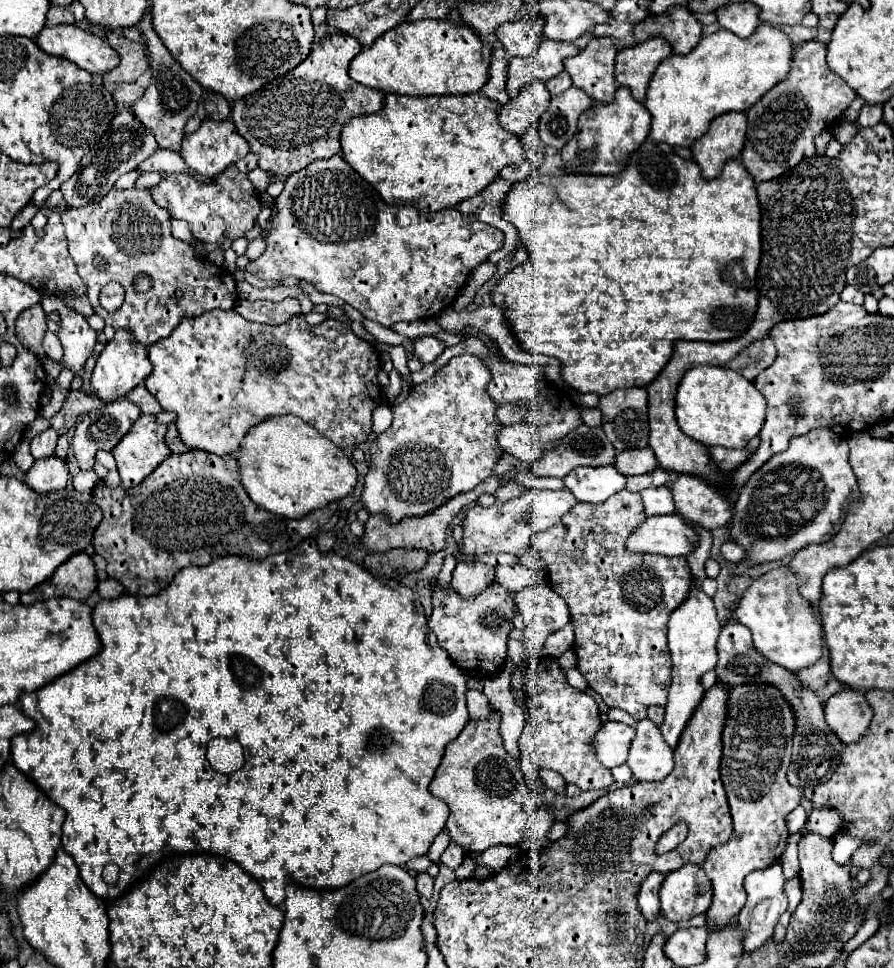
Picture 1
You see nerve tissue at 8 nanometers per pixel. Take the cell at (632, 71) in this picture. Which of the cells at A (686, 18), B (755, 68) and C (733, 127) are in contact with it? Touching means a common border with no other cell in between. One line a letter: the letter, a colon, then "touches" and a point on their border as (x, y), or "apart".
A: touches (660, 37)
B: touches (652, 75)
C: apart

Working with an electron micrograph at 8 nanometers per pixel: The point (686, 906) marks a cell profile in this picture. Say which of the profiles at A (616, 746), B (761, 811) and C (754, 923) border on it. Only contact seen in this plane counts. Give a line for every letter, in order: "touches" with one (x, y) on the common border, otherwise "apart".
A: apart
B: touches (711, 886)
C: apart

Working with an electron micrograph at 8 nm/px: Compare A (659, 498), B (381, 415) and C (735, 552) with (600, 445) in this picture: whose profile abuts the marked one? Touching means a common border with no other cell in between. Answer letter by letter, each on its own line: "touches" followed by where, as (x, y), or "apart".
A: apart
B: apart
C: apart

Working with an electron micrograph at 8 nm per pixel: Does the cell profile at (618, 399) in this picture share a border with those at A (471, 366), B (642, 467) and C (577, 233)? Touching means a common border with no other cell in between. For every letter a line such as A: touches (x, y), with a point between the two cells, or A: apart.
A: apart
B: touches (633, 448)
C: touches (622, 388)

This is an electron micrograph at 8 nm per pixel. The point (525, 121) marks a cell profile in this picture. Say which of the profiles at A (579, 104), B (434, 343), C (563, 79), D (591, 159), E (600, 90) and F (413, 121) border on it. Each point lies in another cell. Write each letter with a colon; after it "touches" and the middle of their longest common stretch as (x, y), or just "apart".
A: touches (545, 111)
B: apart
C: touches (548, 89)
D: apart
E: apart
F: touches (503, 127)

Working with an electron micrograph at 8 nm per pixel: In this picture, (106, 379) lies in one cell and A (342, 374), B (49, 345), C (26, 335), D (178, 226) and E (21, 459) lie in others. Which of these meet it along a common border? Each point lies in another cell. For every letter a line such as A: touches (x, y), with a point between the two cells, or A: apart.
A: touches (150, 363)
B: apart
C: apart
D: apart
E: apart

